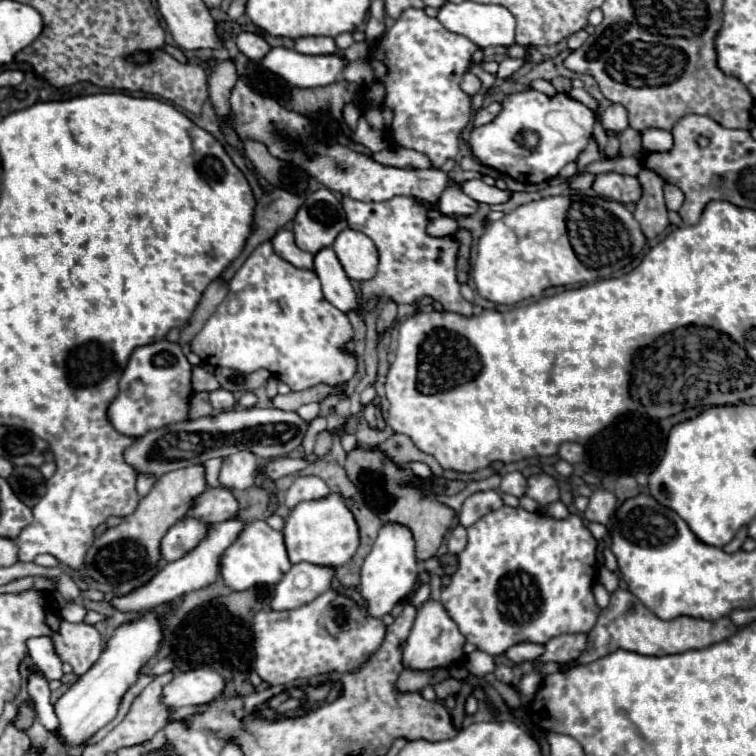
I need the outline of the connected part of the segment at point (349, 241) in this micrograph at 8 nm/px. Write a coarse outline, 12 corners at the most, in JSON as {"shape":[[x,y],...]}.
{"shape":[[342,230],[332,244],[350,280],[372,280],[374,242]]}

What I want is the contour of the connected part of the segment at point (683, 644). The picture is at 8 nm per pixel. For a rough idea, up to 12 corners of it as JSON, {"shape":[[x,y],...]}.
{"shape":[[616,590],[580,664],[618,648],[682,654],[736,632],[728,616],[660,620]]}

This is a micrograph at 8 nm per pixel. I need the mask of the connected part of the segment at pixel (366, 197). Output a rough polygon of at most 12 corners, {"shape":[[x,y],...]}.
{"shape":[[242,80],[230,124],[328,190],[436,206],[442,170],[402,170],[312,136],[308,118]]}

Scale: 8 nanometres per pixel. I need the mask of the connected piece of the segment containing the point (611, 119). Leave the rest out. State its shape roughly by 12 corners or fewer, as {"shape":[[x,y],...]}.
{"shape":[[610,106],[602,114],[604,130],[614,134],[628,128],[626,110]]}

